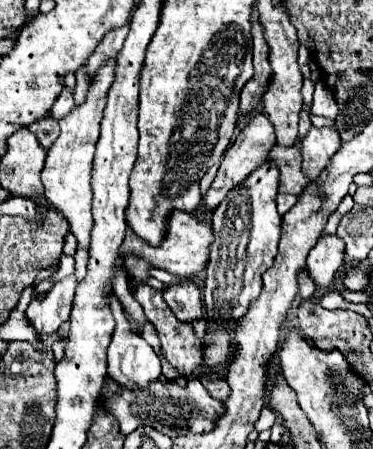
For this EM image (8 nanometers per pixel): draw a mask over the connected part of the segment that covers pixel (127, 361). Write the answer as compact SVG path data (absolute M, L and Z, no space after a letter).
M116 296L110 298L110 306L112 306L112 314L116 318L116 330L114 330L110 348L108 348L108 378L112 378L114 382L120 382L122 386L146 388L152 380L160 378L160 374L162 374L160 372L160 360L140 334L130 332L130 324L128 324L126 314L122 310L122 304Z

